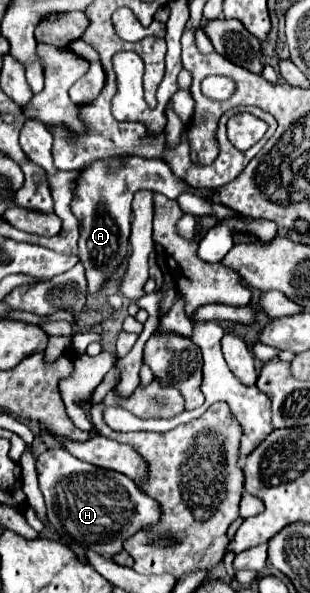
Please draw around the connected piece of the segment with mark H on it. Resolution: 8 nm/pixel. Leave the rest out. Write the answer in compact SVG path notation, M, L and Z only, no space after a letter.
M47 449L39 455L37 475L49 523L59 533L61 541L71 547L83 547L103 557L113 557L117 551L123 551L125 539L161 521L159 503L145 495L135 483L117 471L107 471L75 459L65 449Z

